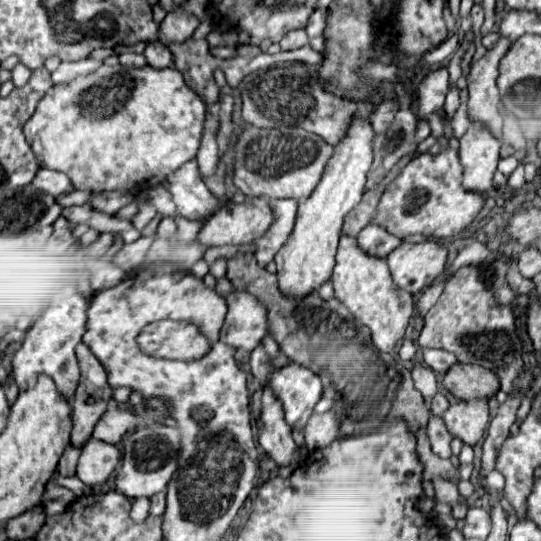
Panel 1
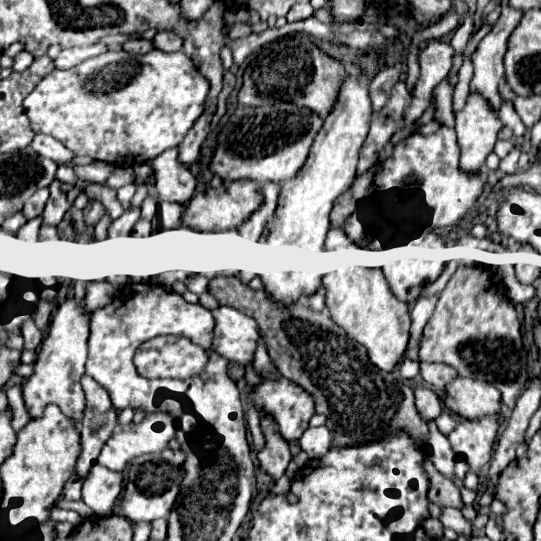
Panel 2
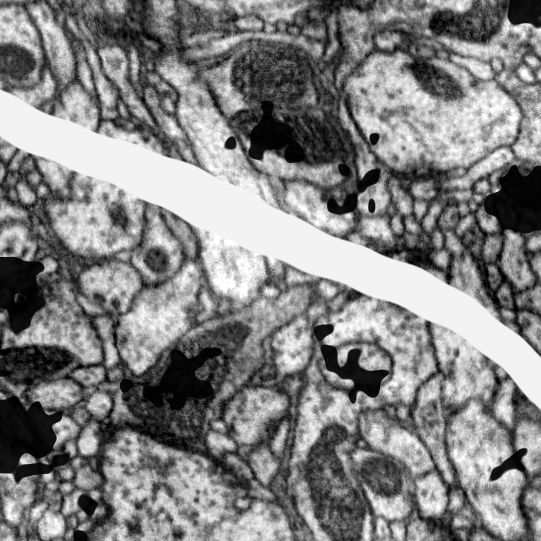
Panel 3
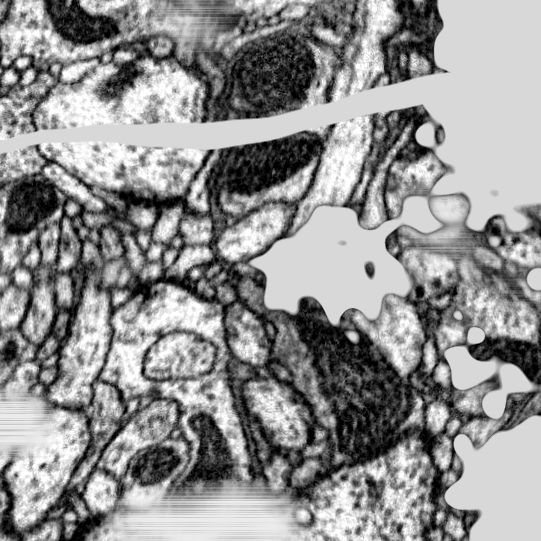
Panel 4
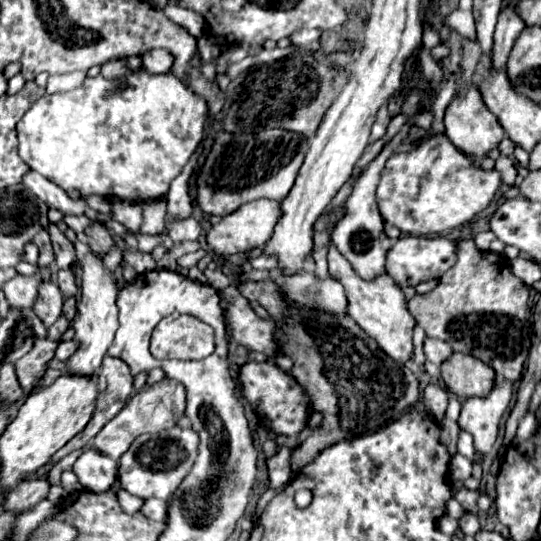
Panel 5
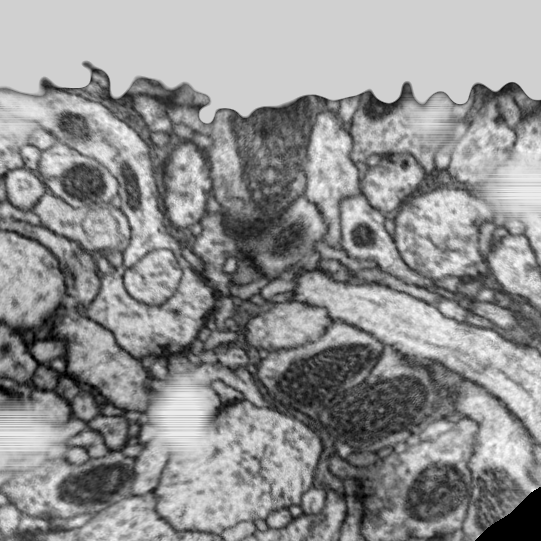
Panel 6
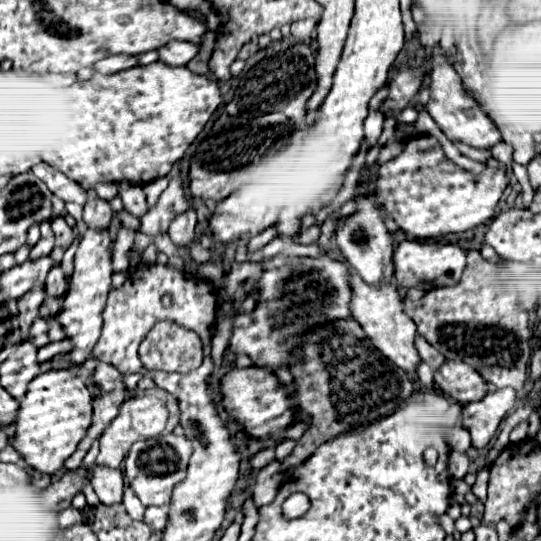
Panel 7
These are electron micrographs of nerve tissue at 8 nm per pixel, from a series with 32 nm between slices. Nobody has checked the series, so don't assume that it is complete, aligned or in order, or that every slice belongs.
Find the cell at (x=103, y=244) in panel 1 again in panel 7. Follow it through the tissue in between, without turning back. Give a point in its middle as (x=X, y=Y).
(x=98, y=214)

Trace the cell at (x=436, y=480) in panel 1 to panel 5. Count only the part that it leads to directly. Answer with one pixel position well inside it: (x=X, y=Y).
(x=470, y=524)

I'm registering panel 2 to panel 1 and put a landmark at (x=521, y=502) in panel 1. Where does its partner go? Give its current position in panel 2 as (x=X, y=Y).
(x=525, y=530)

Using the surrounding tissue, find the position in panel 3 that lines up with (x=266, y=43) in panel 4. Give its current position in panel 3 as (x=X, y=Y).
(x=277, y=48)

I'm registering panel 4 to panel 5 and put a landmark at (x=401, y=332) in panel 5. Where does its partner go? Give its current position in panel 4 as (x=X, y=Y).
(x=411, y=349)

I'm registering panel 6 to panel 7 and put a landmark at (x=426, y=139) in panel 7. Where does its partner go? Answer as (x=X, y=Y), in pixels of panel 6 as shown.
(x=478, y=273)

